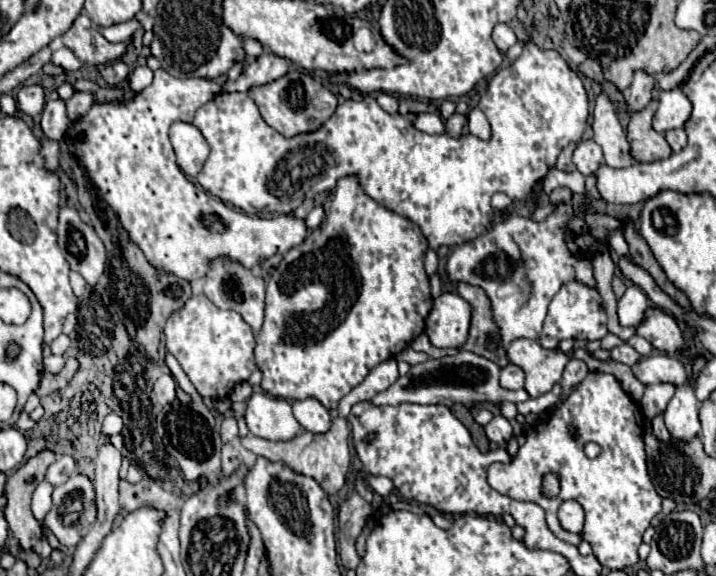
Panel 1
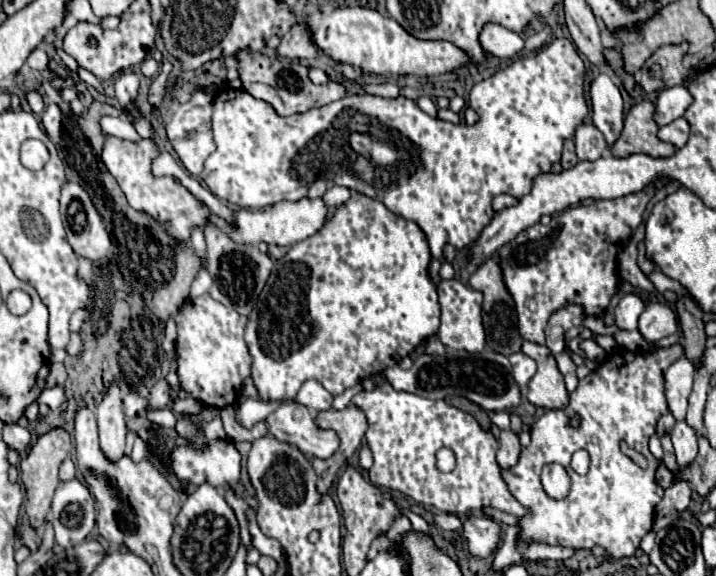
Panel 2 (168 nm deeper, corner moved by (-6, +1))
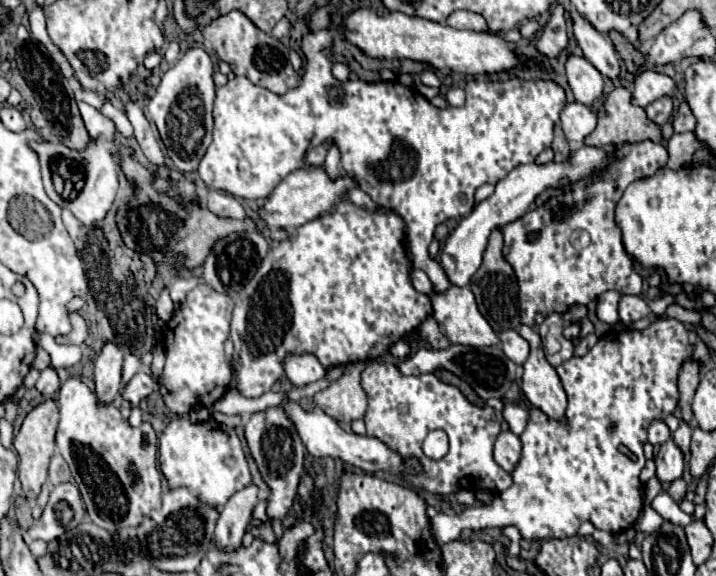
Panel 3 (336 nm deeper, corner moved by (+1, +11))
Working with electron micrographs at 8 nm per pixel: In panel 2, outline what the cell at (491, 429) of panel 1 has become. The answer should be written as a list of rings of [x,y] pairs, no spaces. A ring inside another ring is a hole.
[[[503,430],[499,434],[499,450],[497,450],[497,462],[503,470],[515,466],[515,462],[519,460],[521,454],[521,444],[519,444],[519,436],[511,430]]]

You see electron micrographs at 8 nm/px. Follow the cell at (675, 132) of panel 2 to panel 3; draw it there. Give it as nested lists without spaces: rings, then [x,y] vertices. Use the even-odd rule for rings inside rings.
[[[664,98],[664,100],[656,100],[656,104],[650,104],[646,108],[646,114],[648,118],[658,124],[658,126],[664,126],[670,116],[672,116],[672,98]]]

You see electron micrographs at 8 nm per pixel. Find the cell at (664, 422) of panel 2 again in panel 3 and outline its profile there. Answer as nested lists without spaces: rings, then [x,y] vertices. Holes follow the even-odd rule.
[[[654,420],[650,424],[650,428],[648,428],[648,442],[650,444],[654,444],[654,446],[662,444],[664,440],[668,440],[668,436],[670,436],[670,430],[664,420]]]

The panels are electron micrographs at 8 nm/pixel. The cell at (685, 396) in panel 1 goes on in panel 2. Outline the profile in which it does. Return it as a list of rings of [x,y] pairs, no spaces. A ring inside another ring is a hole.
[[[677,422],[671,432],[671,440],[679,468],[687,468],[697,456],[697,438],[693,428],[689,428],[685,422]]]

